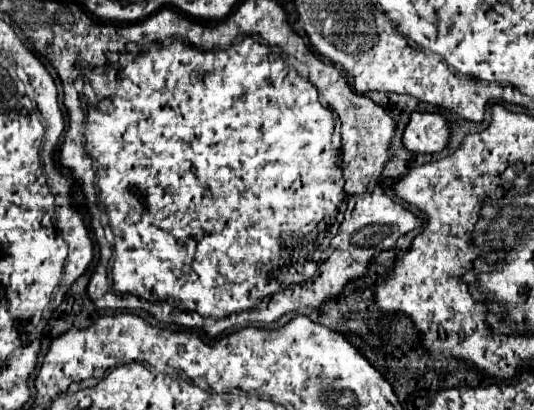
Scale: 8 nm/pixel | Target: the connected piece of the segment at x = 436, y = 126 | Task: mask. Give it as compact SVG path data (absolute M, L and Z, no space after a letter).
M413 112L403 134L403 144L411 152L441 152L449 144L449 124L435 112Z

